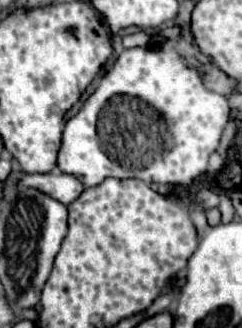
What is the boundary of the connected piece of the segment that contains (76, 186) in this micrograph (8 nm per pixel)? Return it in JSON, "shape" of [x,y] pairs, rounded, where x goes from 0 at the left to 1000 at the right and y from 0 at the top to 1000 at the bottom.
{"shape":[[[182,527],[182,534],[91,534],[83,546],[91,564],[107,570],[165,570],[165,582],[198,582],[223,607],[240,607],[264,625],[289,625],[306,607],[331,601],[347,582],[347,564],[322,540],[281,534],[281,527]]]}

